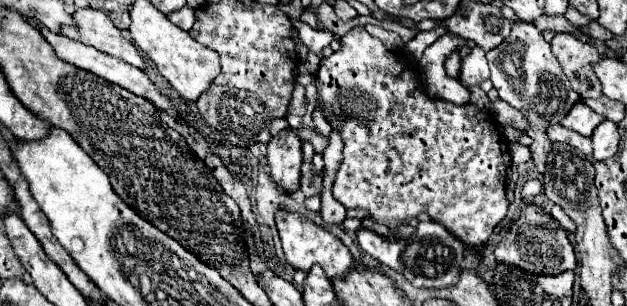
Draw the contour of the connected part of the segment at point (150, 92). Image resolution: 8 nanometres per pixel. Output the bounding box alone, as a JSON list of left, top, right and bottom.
[36,25,180,119]

